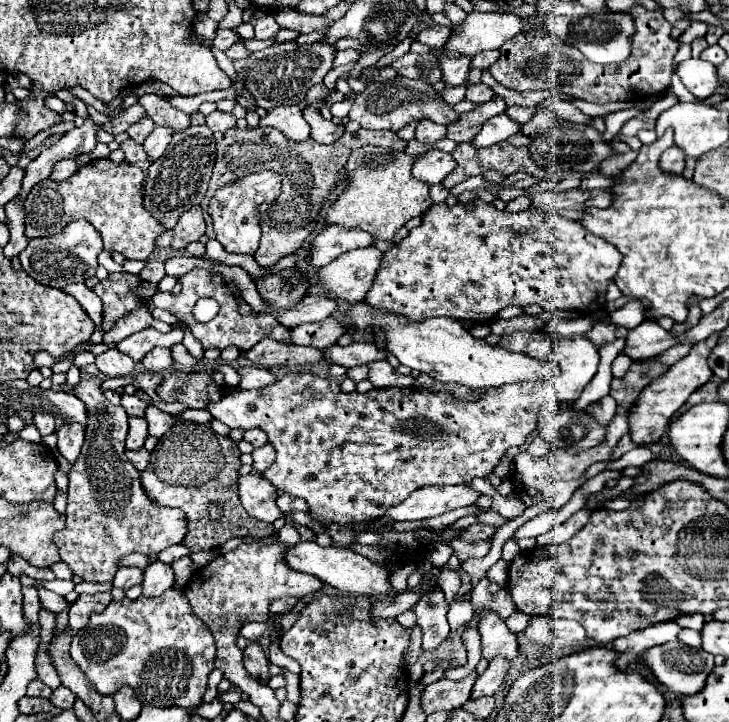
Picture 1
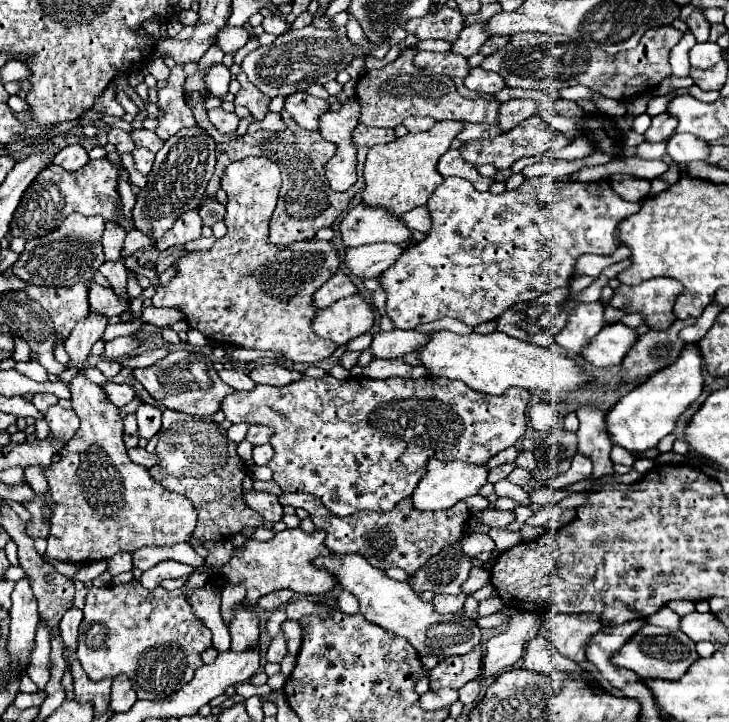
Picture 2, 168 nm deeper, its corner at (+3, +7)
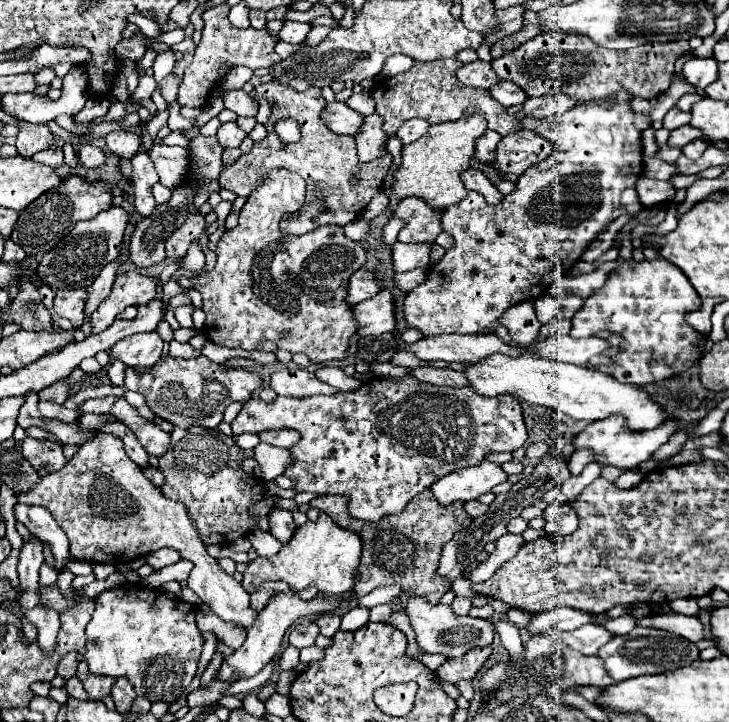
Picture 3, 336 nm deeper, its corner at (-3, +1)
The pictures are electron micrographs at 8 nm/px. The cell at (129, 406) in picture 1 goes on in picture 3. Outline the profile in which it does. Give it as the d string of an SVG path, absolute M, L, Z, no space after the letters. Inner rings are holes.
M104 397L104 399L88 399L78 407L78 413L108 413L114 405L116 397Z

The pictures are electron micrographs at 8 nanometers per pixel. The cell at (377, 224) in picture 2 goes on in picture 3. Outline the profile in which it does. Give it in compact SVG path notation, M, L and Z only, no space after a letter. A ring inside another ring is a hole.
M402 199L392 217L400 217L406 223L398 235L402 243L432 243L444 231L440 223L442 211L426 207L422 199Z

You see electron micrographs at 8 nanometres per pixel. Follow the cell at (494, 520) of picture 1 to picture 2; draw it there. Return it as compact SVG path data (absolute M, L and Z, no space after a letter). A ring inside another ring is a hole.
M614 445L610 453L610 459L614 464L623 464L632 467L636 458L624 448Z

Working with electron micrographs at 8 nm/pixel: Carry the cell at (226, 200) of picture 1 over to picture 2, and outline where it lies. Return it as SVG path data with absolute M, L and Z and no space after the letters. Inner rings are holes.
M246 157L230 163L222 177L222 189L228 195L228 201L224 205L226 215L222 219L228 227L228 233L218 239L210 251L184 253L182 259L176 263L178 275L172 277L166 285L156 287L152 305L182 311L186 323L192 329L198 329L202 335L218 343L282 353L284 359L296 363L316 363L330 357L338 345L316 337L310 329L310 321L316 315L316 309L312 309L312 295L338 269L338 255L332 249L330 241L298 241L284 247L268 243L268 223L280 191L280 169L274 161L266 157ZM266 289L282 289L282 299L274 297Z

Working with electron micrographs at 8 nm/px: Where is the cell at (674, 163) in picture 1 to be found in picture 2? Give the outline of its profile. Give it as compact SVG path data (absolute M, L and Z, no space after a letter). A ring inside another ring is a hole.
M688 133L682 135L672 135L666 153L676 161L676 163L690 163L690 161L702 161L708 157L708 145L700 141L698 137L692 137Z

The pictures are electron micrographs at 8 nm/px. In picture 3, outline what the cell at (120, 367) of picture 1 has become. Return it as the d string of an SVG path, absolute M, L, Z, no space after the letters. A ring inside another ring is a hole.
M156 331L130 335L116 343L110 355L132 367L152 367L162 355L162 339Z

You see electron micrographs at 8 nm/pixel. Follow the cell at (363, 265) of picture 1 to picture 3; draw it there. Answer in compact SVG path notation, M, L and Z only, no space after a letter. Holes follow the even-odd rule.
M396 241L392 247L394 269L396 271L412 271L416 267L428 267L428 255L434 243L400 243Z

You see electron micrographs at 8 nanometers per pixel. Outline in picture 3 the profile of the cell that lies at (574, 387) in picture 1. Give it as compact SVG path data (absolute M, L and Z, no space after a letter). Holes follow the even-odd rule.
M664 259L640 261L640 263L620 261L618 269L610 273L606 283L600 289L596 289L584 301L584 307L574 315L570 335L578 339L578 337L592 337L600 331L620 333L622 335L620 356L614 359L612 365L598 365L596 371L612 375L620 383L650 385L650 383L658 383L658 381L686 373L702 357L706 339L698 335L688 323L684 323L684 315L690 311L698 311L698 307L700 307L698 293L694 291L686 275L682 275L682 271L678 271L678 267L674 267L672 263L666 263Z

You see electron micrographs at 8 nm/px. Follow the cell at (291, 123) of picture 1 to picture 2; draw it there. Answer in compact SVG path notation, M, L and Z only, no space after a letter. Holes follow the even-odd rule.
M296 91L290 97L286 97L286 105L284 105L284 109L292 115L292 119L302 129L310 129L310 131L318 129L318 115L328 111L328 107L330 105L324 99L312 97L304 91Z

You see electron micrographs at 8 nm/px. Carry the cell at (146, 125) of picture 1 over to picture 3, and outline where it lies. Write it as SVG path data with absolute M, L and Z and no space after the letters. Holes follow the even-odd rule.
M154 145L150 151L152 161L156 163L160 183L168 189L182 187L188 183L190 173L190 153L184 147L168 147L168 145Z

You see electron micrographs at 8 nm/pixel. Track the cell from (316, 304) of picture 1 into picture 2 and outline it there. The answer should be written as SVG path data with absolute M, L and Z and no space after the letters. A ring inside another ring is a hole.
M336 273L332 275L316 293L314 293L314 307L316 309L324 309L332 303L336 303L338 299L344 299L344 297L350 297L356 293L356 287L354 283L350 281L348 275L344 273Z

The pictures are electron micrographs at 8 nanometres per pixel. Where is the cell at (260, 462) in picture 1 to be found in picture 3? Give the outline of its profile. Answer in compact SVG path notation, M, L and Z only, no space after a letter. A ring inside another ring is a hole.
M260 443L254 449L254 459L258 461L262 479L266 479L266 481L274 481L276 477L284 475L288 465L294 463L294 455L288 449L280 449L280 447L274 447L268 443Z

